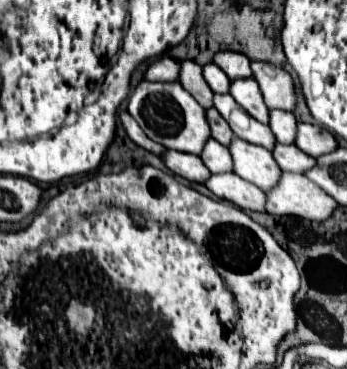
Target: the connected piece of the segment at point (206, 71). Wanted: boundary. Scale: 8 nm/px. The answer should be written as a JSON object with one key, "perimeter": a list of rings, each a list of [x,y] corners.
{"perimeter":[[[213,63],[203,65],[203,77],[207,81],[207,85],[215,91],[215,93],[227,93],[227,85],[231,83],[229,77]]]}

